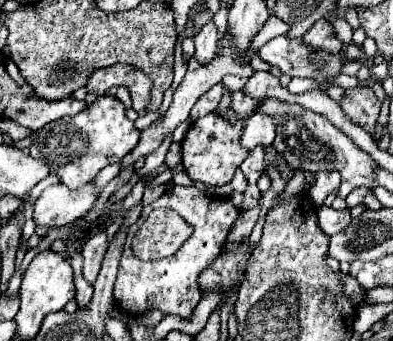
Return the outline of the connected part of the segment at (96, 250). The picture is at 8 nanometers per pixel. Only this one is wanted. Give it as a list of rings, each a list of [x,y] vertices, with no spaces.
[[[101,229],[97,231],[83,247],[81,255],[83,255],[83,277],[93,285],[95,279],[97,279],[97,273],[99,273],[99,267],[101,267],[101,261],[105,257],[105,251],[107,251],[107,231]]]

